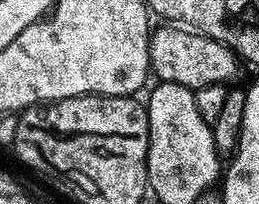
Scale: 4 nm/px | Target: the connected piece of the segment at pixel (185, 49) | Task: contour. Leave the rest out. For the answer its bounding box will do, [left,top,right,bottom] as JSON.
[151,26,240,90]

